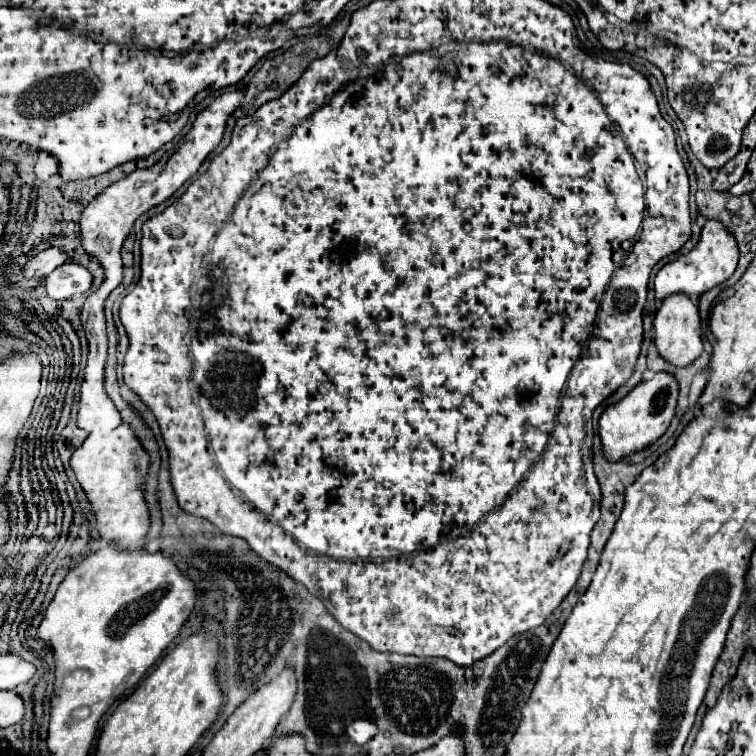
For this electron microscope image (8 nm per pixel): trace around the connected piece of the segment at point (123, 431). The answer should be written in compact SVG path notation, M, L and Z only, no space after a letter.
M121 423L113 430L87 431L87 439L71 457L71 467L75 469L77 479L89 497L91 509L97 515L99 535L107 541L115 541L121 549L139 549L143 547L151 527L151 513L145 501L145 483L151 459L127 423Z

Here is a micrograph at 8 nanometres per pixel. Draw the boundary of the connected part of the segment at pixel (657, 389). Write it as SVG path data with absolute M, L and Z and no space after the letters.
M659 371L655 373L653 379L635 385L621 401L605 407L599 419L599 435L605 457L609 457L609 461L623 459L629 453L635 453L655 443L667 431L673 419L677 395L679 395L679 383L675 381L675 377L667 371Z

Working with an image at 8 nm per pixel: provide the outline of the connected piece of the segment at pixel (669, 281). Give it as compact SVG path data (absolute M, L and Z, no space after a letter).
M707 219L699 243L685 255L677 257L675 261L663 265L655 277L655 297L657 301L665 299L669 293L687 293L691 297L701 295L705 291L709 291L711 287L723 283L725 279L729 279L737 267L739 261L739 247L735 237L731 237L731 233L725 229L725 225L721 225L721 221L717 219Z

